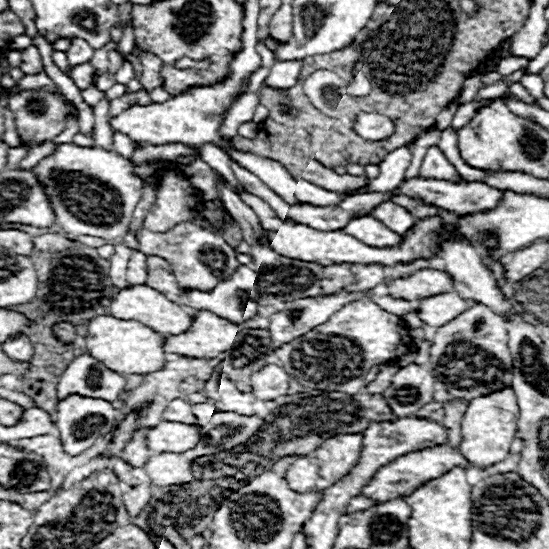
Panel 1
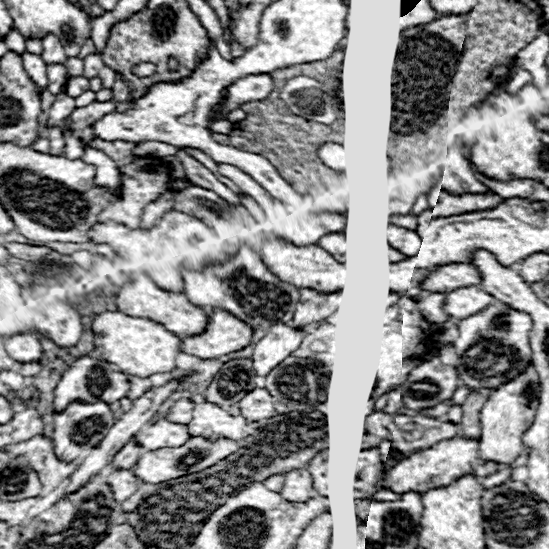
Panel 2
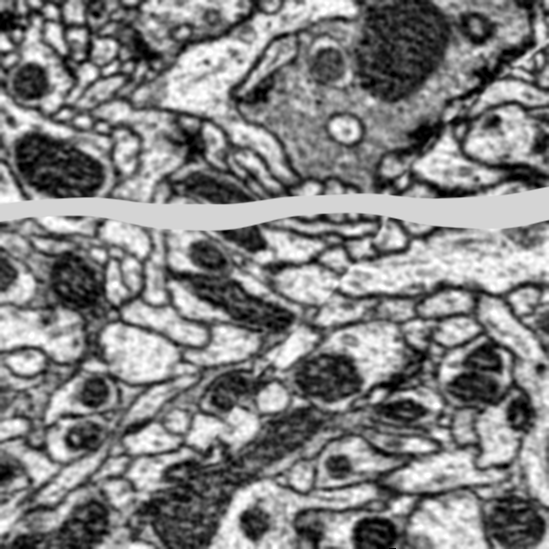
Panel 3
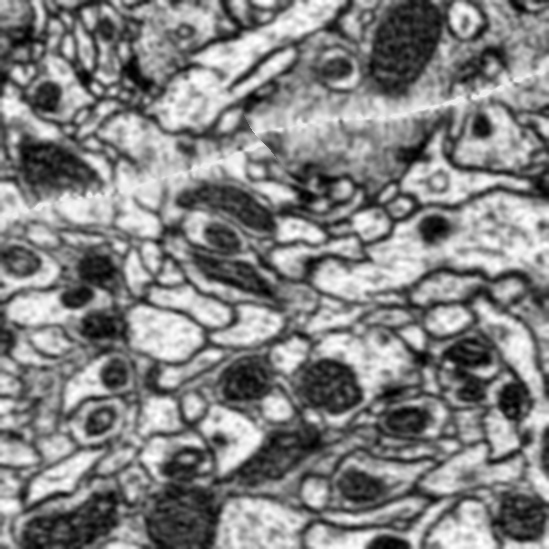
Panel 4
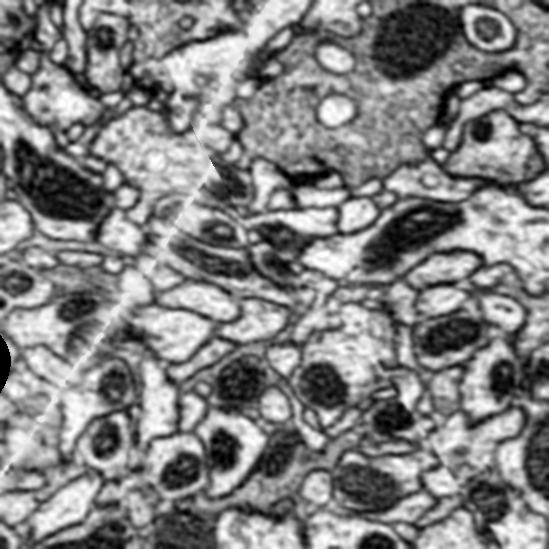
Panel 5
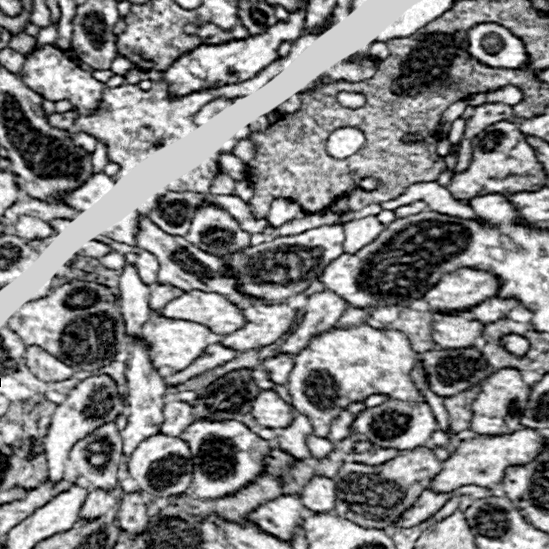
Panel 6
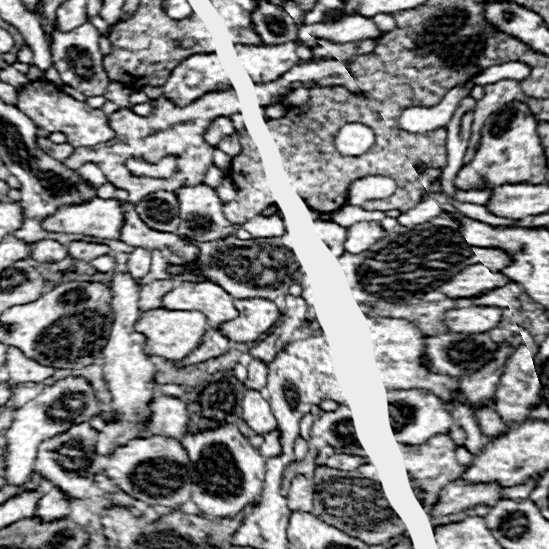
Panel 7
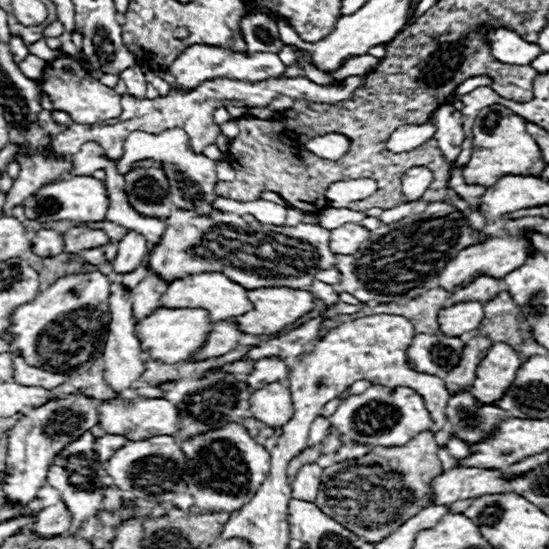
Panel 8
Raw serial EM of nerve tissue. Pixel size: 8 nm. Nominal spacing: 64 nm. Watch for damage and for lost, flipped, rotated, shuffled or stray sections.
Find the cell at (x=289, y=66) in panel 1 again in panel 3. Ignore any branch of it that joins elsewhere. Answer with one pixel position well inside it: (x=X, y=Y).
(x=285, y=49)

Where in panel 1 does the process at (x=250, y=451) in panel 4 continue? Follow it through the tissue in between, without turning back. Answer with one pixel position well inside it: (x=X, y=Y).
(x=228, y=399)

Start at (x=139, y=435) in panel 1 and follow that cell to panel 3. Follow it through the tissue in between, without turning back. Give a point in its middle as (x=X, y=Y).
(x=115, y=466)

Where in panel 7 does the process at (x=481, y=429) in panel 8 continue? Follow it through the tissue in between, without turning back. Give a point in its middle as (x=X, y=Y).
(x=491, y=426)

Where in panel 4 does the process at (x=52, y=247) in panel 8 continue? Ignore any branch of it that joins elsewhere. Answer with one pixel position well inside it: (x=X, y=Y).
(x=40, y=236)

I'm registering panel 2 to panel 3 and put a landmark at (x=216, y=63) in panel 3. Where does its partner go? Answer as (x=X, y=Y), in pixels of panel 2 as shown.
(x=178, y=98)

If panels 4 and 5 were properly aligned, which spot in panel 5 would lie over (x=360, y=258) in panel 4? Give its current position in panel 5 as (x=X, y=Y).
(x=340, y=233)

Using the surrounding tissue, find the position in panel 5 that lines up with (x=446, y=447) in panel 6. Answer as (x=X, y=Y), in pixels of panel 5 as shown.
(x=436, y=420)

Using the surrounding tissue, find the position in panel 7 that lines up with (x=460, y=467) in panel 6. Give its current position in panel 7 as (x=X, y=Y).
(x=481, y=465)

